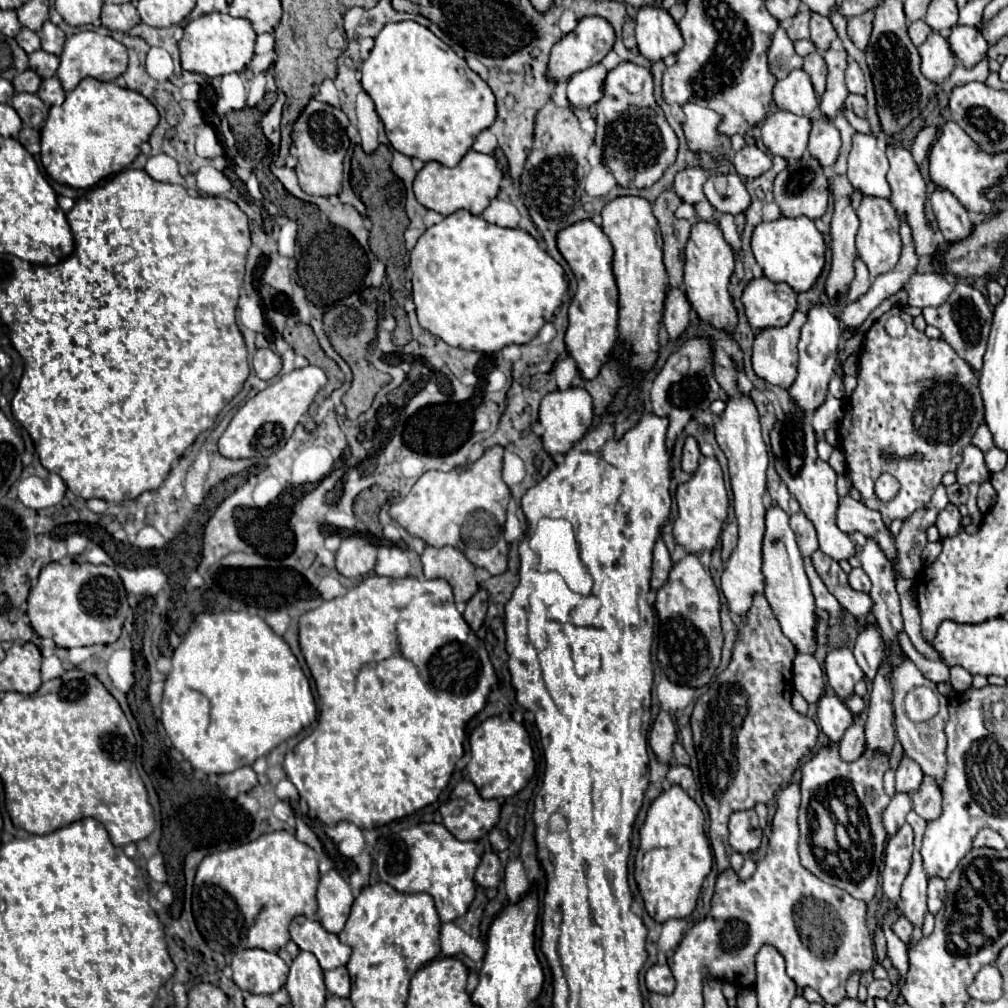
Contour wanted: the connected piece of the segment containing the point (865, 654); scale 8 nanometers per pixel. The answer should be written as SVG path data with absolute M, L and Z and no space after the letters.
M868 623L860 631L856 645L854 645L854 657L860 665L860 669L866 673L866 677L874 679L874 675L884 659L884 641L874 623Z

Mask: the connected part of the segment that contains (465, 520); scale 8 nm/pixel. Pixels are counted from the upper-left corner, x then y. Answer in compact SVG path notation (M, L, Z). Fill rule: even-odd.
M500 445L490 447L478 461L474 461L468 469L454 469L454 471L426 471L412 487L412 491L398 503L390 507L390 517L400 523L410 535L426 541L432 547L452 545L460 549L468 561L476 567L488 569L492 575L500 575L506 571L508 563L508 543L504 539L504 523L506 523L506 507L510 501L510 489L502 481L502 457L504 449ZM488 519L488 527L492 529L490 521L496 521L496 543L488 539L484 543L480 533Z

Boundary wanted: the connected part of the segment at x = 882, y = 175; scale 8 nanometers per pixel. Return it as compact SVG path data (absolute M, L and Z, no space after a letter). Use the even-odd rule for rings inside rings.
M854 133L852 151L848 155L848 179L854 189L872 197L890 197L890 185L886 181L888 159L878 147L876 137Z

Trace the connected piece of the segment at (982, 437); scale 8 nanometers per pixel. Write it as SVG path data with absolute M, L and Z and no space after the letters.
M982 423L982 425L978 427L978 431L976 431L974 437L972 437L972 443L974 443L976 447L980 447L982 451L988 451L988 449L994 447L994 439L992 439L992 433L990 433L990 429L988 429L986 423Z

